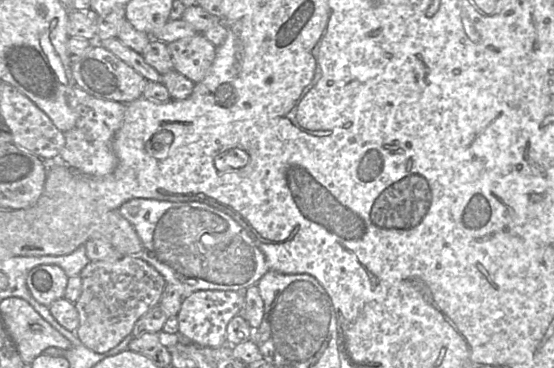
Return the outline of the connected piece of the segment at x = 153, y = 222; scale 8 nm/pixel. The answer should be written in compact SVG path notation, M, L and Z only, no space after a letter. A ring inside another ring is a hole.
M133 198L123 203L118 208L118 211L132 224L142 242L142 250L138 254L130 256L137 256L152 265L163 276L166 283L172 284L177 289L183 299L199 290L232 290L244 292L248 287L256 285L266 272L270 270L266 262L266 257L254 238L230 215L209 205L196 201L171 202L147 198Z

